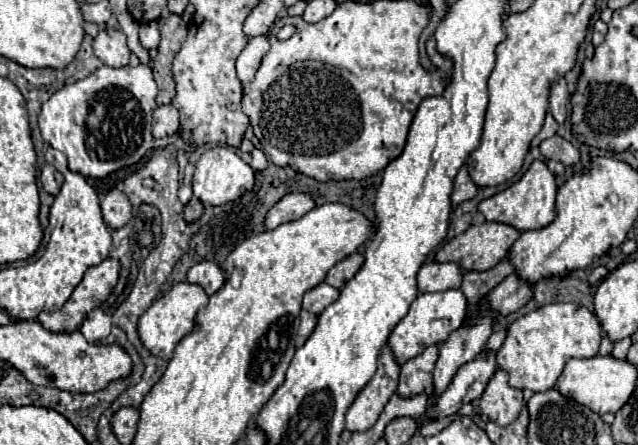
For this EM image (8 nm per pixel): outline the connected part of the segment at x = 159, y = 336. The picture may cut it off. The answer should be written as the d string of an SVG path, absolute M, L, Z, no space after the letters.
M174 283L168 293L164 293L160 299L156 299L138 319L138 335L142 345L152 353L160 355L162 359L170 361L174 355L174 347L180 343L182 337L186 337L196 323L196 313L200 307L208 303L208 295L202 291L202 287L192 283Z

